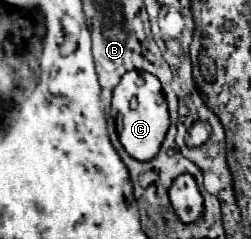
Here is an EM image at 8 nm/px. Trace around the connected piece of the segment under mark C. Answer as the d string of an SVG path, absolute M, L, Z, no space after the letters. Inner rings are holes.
M128 71L114 89L112 117L116 117L116 121L118 121L118 131L120 131L118 135L120 135L120 143L124 145L126 153L140 161L152 159L156 155L156 151L160 149L160 143L170 125L168 105L166 105L160 81L152 73L146 73L146 71ZM132 97L138 99L136 109L130 107Z

